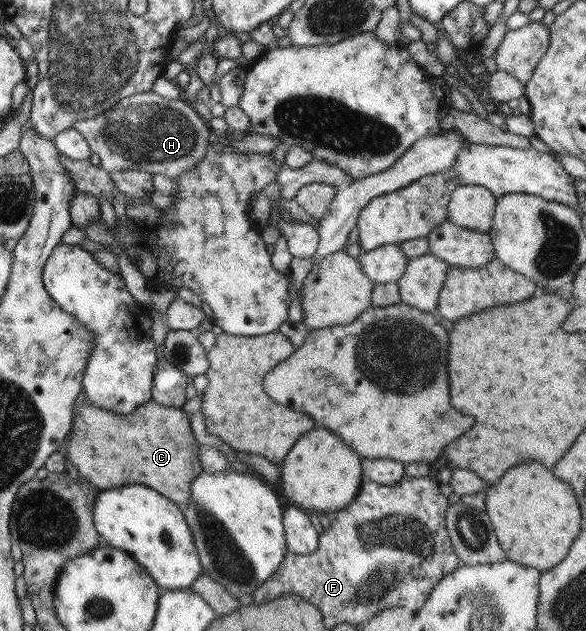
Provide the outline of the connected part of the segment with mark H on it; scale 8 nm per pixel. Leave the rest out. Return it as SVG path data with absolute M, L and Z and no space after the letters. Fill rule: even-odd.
M152 91L119 99L103 114L76 120L73 128L82 134L92 154L98 155L104 171L145 171L170 179L190 171L199 159L204 159L208 135L213 131L190 102L168 99Z

